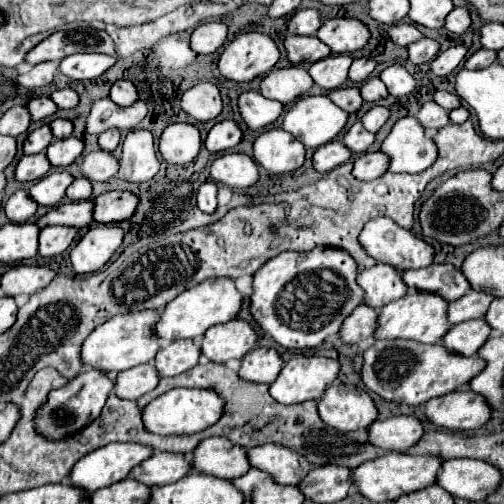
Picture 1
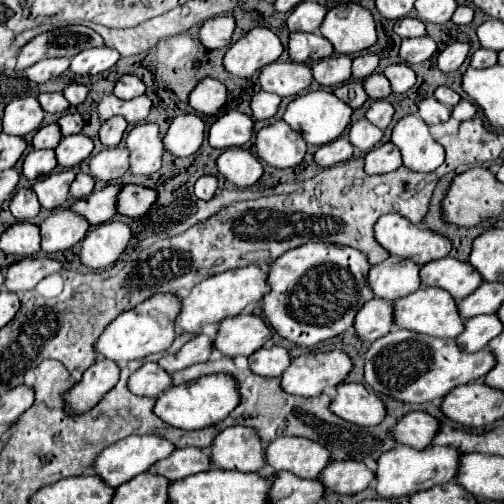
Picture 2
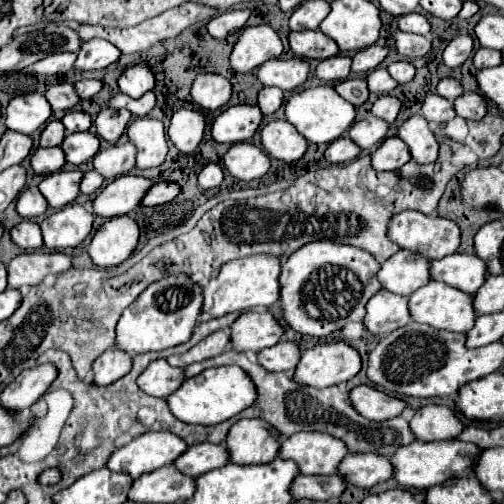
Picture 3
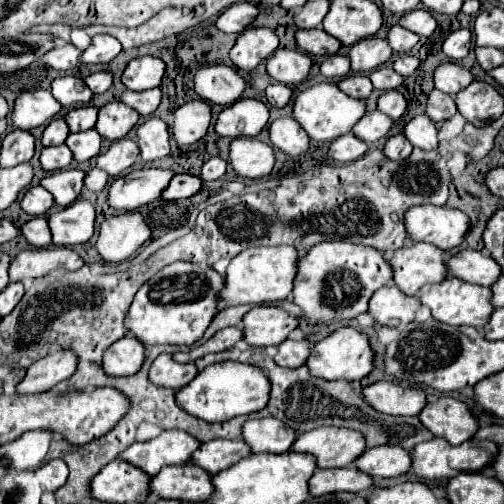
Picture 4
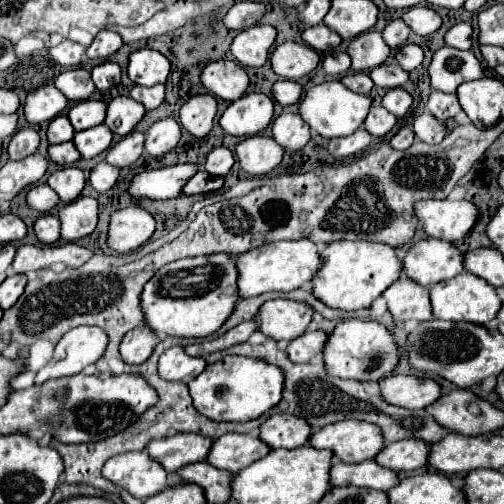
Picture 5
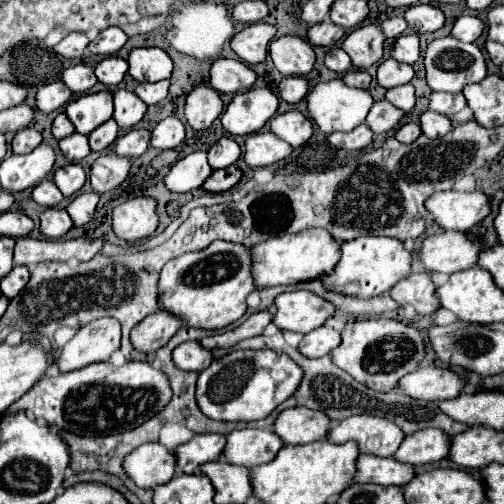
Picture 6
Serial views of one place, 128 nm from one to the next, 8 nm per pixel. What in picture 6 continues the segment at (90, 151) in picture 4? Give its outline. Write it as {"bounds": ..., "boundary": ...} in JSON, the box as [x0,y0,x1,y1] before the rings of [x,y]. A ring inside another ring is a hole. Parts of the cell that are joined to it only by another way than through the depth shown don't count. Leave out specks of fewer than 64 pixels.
{"bounds":[88,120,118,152],"boundary":[[[108,120],[104,122],[100,128],[92,130],[88,134],[88,144],[90,144],[90,150],[92,152],[102,152],[106,150],[118,136],[118,124],[114,120]]]}

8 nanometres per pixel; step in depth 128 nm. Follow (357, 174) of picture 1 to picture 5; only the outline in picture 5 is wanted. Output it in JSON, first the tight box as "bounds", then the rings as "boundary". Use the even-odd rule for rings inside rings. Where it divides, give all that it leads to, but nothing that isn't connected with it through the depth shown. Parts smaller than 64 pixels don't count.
{"bounds":[390,128,414,150],"boundary":[[[400,128],[400,130],[392,136],[390,146],[392,146],[394,150],[406,150],[406,148],[412,146],[412,142],[414,142],[414,132],[412,132],[410,128]]]}

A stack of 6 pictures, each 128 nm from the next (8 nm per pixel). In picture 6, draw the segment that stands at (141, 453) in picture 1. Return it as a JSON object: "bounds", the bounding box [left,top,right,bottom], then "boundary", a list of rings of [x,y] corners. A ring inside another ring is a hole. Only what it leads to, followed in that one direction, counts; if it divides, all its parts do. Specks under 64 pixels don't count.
{"bounds":[172,434,226,474],"boundary":[[[196,434],[186,444],[172,448],[172,454],[176,456],[176,468],[184,474],[194,474],[200,464],[220,458],[224,440],[226,436],[222,434]]]}

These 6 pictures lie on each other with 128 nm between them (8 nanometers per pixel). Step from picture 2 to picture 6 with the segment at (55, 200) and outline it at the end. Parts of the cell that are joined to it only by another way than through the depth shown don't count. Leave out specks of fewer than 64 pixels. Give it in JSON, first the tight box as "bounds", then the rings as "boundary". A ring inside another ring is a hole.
{"bounds":[54,164,86,196],"boundary":[[[66,164],[54,172],[54,184],[60,188],[64,196],[76,194],[86,182],[86,174],[80,164]]]}

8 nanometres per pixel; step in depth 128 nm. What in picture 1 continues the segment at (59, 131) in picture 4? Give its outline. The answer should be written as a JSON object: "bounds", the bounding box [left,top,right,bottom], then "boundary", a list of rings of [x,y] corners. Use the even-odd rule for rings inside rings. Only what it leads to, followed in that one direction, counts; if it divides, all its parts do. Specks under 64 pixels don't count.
{"bounds":[24,124,52,154],"boundary":[[[44,124],[28,134],[28,138],[24,140],[24,154],[44,152],[50,142],[52,142],[52,134],[50,134],[50,128]]]}

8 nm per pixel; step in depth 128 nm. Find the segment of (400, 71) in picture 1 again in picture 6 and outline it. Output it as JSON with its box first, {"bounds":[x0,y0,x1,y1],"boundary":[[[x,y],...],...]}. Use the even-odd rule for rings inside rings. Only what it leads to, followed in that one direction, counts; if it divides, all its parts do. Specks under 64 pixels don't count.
{"bounds":[390,34,420,64],"boundary":[[[402,34],[400,38],[394,40],[392,50],[390,50],[392,58],[404,64],[414,64],[420,58],[420,48],[418,48],[418,36],[416,34]]]}

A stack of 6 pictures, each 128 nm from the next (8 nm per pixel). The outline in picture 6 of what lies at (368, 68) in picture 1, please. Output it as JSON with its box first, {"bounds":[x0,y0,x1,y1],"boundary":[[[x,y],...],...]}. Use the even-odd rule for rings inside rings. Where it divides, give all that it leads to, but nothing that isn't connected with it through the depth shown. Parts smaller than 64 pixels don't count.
{"bounds":[342,24,384,70],"boundary":[[[368,24],[368,26],[360,26],[356,30],[352,30],[344,42],[342,48],[346,50],[346,54],[352,58],[354,68],[358,70],[366,70],[372,64],[378,64],[384,56],[384,34],[378,26]]]}

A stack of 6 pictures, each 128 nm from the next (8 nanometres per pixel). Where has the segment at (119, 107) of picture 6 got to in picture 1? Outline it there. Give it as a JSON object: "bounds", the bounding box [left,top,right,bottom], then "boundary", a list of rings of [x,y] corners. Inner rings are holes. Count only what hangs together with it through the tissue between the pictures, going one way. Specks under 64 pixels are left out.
{"bounds":[98,130,120,152],"boundary":[[[118,130],[104,132],[104,134],[100,134],[100,138],[98,138],[98,146],[100,146],[100,150],[104,150],[104,152],[114,152],[114,150],[118,148],[118,142],[120,142],[120,132],[118,132]]]}

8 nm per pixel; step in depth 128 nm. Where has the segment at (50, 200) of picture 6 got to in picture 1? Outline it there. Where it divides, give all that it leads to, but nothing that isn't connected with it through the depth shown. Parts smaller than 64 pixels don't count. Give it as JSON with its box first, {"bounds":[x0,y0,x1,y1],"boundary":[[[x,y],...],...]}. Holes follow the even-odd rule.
{"bounds":[4,190,38,222],"boundary":[[[26,190],[14,192],[14,194],[8,198],[6,206],[4,206],[6,216],[8,216],[12,222],[26,222],[26,220],[30,220],[30,218],[34,216],[36,208],[38,208],[36,202],[28,196]]]}

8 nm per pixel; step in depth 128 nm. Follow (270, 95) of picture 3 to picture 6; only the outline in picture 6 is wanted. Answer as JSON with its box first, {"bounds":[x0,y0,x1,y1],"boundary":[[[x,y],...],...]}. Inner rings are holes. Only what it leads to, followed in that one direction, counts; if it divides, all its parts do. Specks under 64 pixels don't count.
{"bounds":[278,76,308,104],"boundary":[[[288,76],[288,78],[282,78],[278,82],[278,96],[284,102],[288,102],[288,104],[300,102],[306,94],[308,94],[308,82],[306,82],[306,78]]]}

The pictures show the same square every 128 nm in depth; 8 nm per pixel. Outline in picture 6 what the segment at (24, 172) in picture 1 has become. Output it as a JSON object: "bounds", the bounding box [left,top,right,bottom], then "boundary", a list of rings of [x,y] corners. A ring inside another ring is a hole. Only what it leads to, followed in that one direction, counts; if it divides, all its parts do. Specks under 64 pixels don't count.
{"bounds":[58,132,90,162],"boundary":[[[74,132],[72,136],[60,140],[58,148],[64,154],[64,158],[70,160],[70,162],[80,162],[82,158],[86,158],[90,154],[88,138],[84,134],[78,134],[78,132]]]}

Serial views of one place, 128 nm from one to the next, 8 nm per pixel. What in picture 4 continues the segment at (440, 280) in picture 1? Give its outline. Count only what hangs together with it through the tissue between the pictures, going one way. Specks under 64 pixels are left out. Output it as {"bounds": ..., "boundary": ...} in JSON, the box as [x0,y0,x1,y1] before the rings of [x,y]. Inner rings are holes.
{"bounds":[444,250,502,286],"boundary":[[[460,250],[458,254],[448,256],[444,264],[448,276],[478,286],[492,286],[502,274],[500,266],[482,250]]]}

